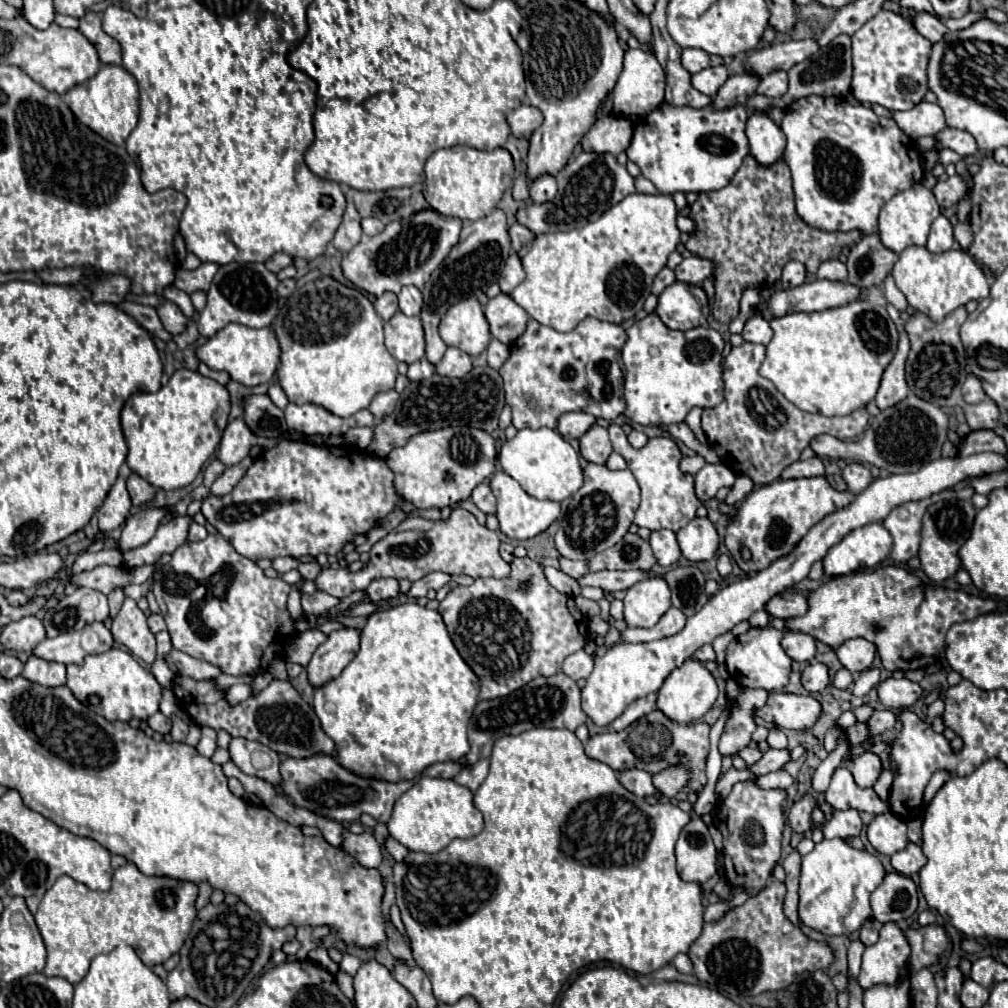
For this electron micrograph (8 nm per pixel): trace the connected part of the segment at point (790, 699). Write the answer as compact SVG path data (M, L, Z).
M771 693L757 715L767 723L775 723L779 729L811 729L821 715L821 703L811 695Z

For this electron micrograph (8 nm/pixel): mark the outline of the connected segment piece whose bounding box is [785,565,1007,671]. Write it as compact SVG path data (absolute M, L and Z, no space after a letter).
M899 565L835 577L811 591L809 609L803 617L785 621L785 629L803 631L817 641L837 649L849 639L863 637L875 643L887 671L925 669L943 659L945 633L953 623L973 621L979 615L1007 611L1007 603L967 595L961 589L945 589L923 583L917 575Z

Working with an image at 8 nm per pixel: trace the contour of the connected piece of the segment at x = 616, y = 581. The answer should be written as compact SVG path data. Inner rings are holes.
M595 571L579 577L579 585L591 585L599 587L605 593L615 593L615 591L627 591L631 585L637 581L645 579L647 571Z

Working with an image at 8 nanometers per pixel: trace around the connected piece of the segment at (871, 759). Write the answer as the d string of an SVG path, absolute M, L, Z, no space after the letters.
M863 751L859 753L853 763L851 763L851 773L853 773L853 779L857 781L859 787L867 789L867 787L873 787L883 771L883 763L877 755L869 753L869 751Z

